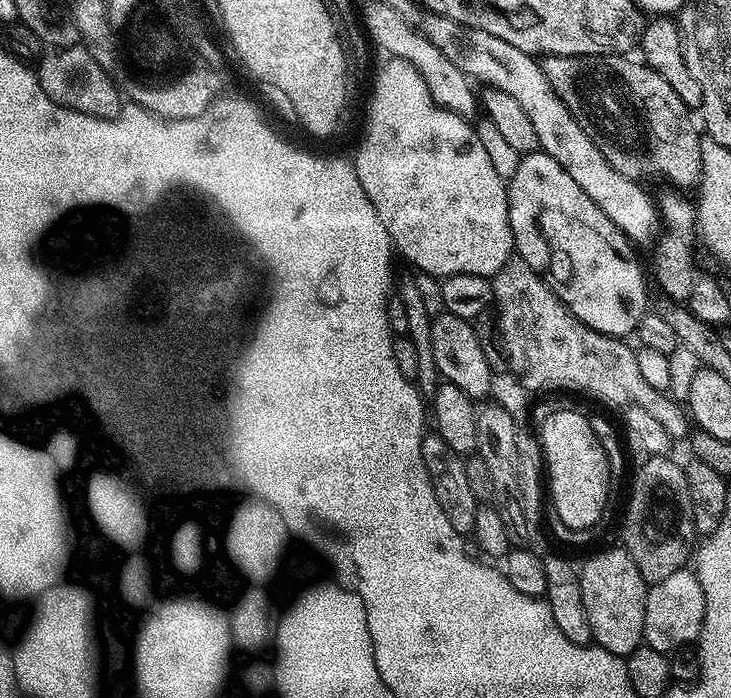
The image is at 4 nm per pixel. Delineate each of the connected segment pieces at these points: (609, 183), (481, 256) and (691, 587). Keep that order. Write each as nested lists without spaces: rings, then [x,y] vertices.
[[[432,16],[430,22],[432,25],[426,28],[426,35],[430,42],[434,42],[434,46],[438,46],[438,50],[442,50],[442,54],[446,54],[446,58],[450,58],[450,62],[454,62],[454,66],[458,66],[458,70],[462,70],[473,81],[481,80],[481,85],[503,90],[505,94],[510,94],[510,98],[515,98],[518,106],[522,106],[522,110],[526,110],[534,131],[538,133],[540,151],[545,152],[550,158],[554,158],[554,162],[558,162],[558,166],[562,166],[562,170],[566,170],[566,174],[570,178],[574,178],[574,182],[578,182],[578,186],[582,186],[582,190],[586,190],[586,194],[590,194],[590,198],[596,203],[598,210],[602,210],[602,214],[606,214],[606,218],[610,218],[610,222],[614,222],[614,226],[618,226],[618,230],[622,230],[622,234],[627,236],[633,245],[641,246],[640,244],[650,243],[655,238],[656,231],[658,231],[658,236],[662,228],[662,217],[657,201],[651,200],[644,193],[645,185],[643,183],[626,178],[626,174],[618,174],[618,170],[614,170],[610,166],[610,162],[606,162],[606,158],[602,158],[602,150],[598,150],[598,146],[594,146],[594,142],[590,142],[586,130],[582,130],[582,126],[578,126],[578,122],[570,114],[570,110],[566,110],[562,98],[558,98],[558,94],[554,94],[554,86],[550,86],[550,78],[546,78],[544,65],[537,57],[518,50],[518,46],[510,46],[510,42],[506,42],[502,38],[494,38],[494,34],[486,34],[486,30],[467,28],[450,18]]]
[[[388,58],[385,60],[385,64],[377,70],[376,81],[372,84],[372,97],[368,100],[368,129],[364,132],[364,141],[361,142],[360,149],[357,150],[356,158],[354,158],[358,182],[362,182],[362,190],[366,190],[366,198],[370,198],[378,218],[382,218],[382,226],[386,226],[388,237],[391,238],[395,251],[399,255],[401,252],[416,267],[416,270],[428,272],[437,278],[454,274],[478,274],[491,278],[514,256],[506,181],[495,172],[494,165],[490,163],[490,157],[487,156],[475,127],[465,117],[454,114],[434,102],[430,90],[426,90],[426,82],[423,81],[419,70],[404,59]]]
[[[682,567],[674,574],[670,574],[670,578],[662,578],[662,582],[649,587],[643,643],[665,654],[671,654],[678,648],[695,645],[700,639],[705,614],[706,598],[702,594],[702,586],[695,571]]]

